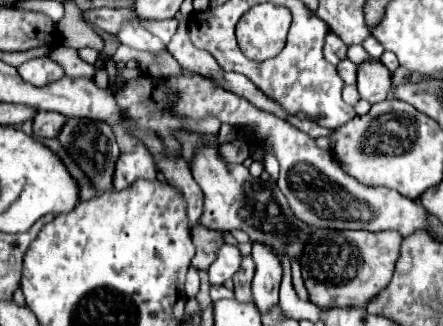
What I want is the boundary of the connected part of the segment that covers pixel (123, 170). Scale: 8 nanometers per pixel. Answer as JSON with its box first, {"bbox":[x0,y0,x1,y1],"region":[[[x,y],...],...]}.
{"bbox":[114,146,156,190],"region":[[[138,146],[130,154],[122,154],[116,162],[114,188],[124,190],[136,180],[156,180],[156,164],[144,146]]]}

